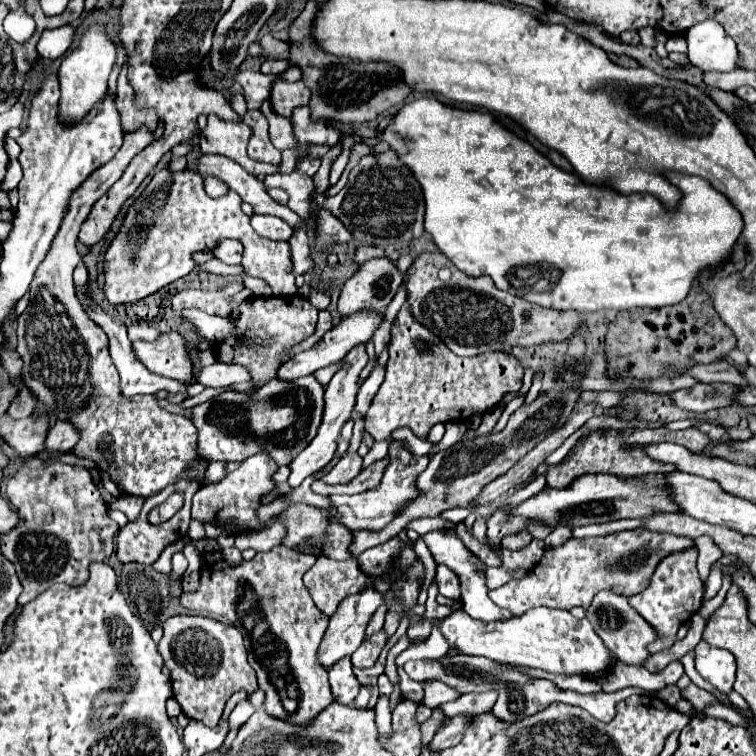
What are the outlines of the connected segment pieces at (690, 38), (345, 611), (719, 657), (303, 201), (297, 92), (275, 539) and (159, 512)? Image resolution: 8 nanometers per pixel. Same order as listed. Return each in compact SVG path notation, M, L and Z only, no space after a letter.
M708 19L686 33L688 59L702 71L732 71L738 63L736 43L720 23Z
M364 589L364 591L360 591L358 595L350 595L350 597L346 597L346 599L340 603L338 611L334 613L334 617L330 617L330 625L328 625L326 633L324 633L324 639L322 639L320 651L318 651L318 663L320 663L324 669L330 669L336 661L340 661L342 657L352 655L352 653L358 649L358 645L360 645L362 639L364 639L364 631L366 631L366 627L368 627L368 623L370 623L370 617L374 615L374 611L376 611L382 603L384 603L382 595L380 595L378 591L374 591L374 589L370 589L370 591Z
M700 641L694 653L696 653L698 673L706 681L710 681L718 691L728 693L734 685L734 675L736 675L736 661L732 653L712 647L706 641Z
M294 171L290 175L268 175L264 179L264 186L266 188L280 188L284 189L290 195L290 203L288 207L300 215L300 219L308 219L310 215L310 199L314 193L314 181L312 177Z
M278 79L270 91L270 103L274 113L286 119L292 119L292 111L296 107L308 105L308 99L310 99L308 87L304 87L302 81L288 83L284 79Z
M276 521L262 531L254 531L254 533L248 533L248 535L238 535L234 547L238 547L240 551L244 551L248 547L252 547L256 551L270 551L272 547L280 545L284 537L286 537L286 525L282 521Z
M174 493L174 495L172 495L172 497L168 497L162 505L154 507L154 509L148 513L148 523L158 525L158 523L168 521L176 511L180 511L180 507L182 507L182 505L184 505L184 495Z

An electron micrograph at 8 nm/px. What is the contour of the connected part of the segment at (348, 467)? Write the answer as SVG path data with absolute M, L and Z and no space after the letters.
M346 453L340 463L324 477L326 483L348 483L352 481L362 467L362 457L358 453Z

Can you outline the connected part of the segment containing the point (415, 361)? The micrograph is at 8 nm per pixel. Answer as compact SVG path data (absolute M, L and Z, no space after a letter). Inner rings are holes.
M408 303L400 307L398 317L390 327L390 333L392 339L388 345L390 359L386 367L386 379L374 395L372 405L366 413L368 433L372 433L374 427L374 433L378 435L372 437L376 441L386 439L392 429L400 427L408 427L416 437L424 437L432 425L452 419L460 421L466 417L466 411L486 413L496 407L506 393L516 393L522 387L524 367L510 351L482 353L472 359L458 357L444 343L440 343L440 339L436 339L422 323L416 323L416 319L412 319ZM418 339L424 339L432 345L430 353L422 353L416 347ZM424 363L430 363L430 367L426 367Z

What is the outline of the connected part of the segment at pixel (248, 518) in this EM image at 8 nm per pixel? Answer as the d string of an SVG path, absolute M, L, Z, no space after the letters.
M260 451L252 457L248 457L246 461L240 463L240 467L232 473L228 473L222 481L214 483L214 485L206 485L200 487L200 491L194 495L192 501L192 517L204 523L216 521L216 523L246 523L246 525L256 525L256 517L254 517L254 509L258 509L260 497L268 491L274 489L274 481L272 475L278 469L278 465L274 463L274 459L268 455L268 451Z

